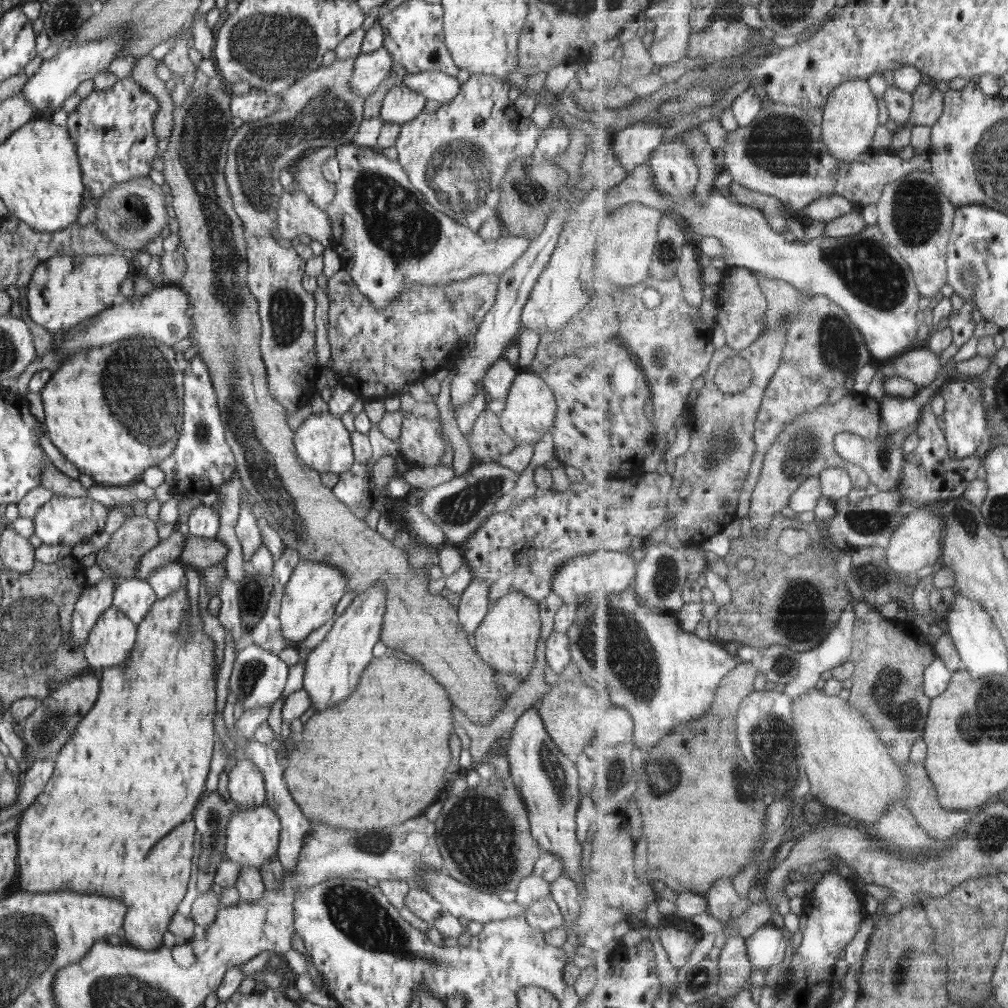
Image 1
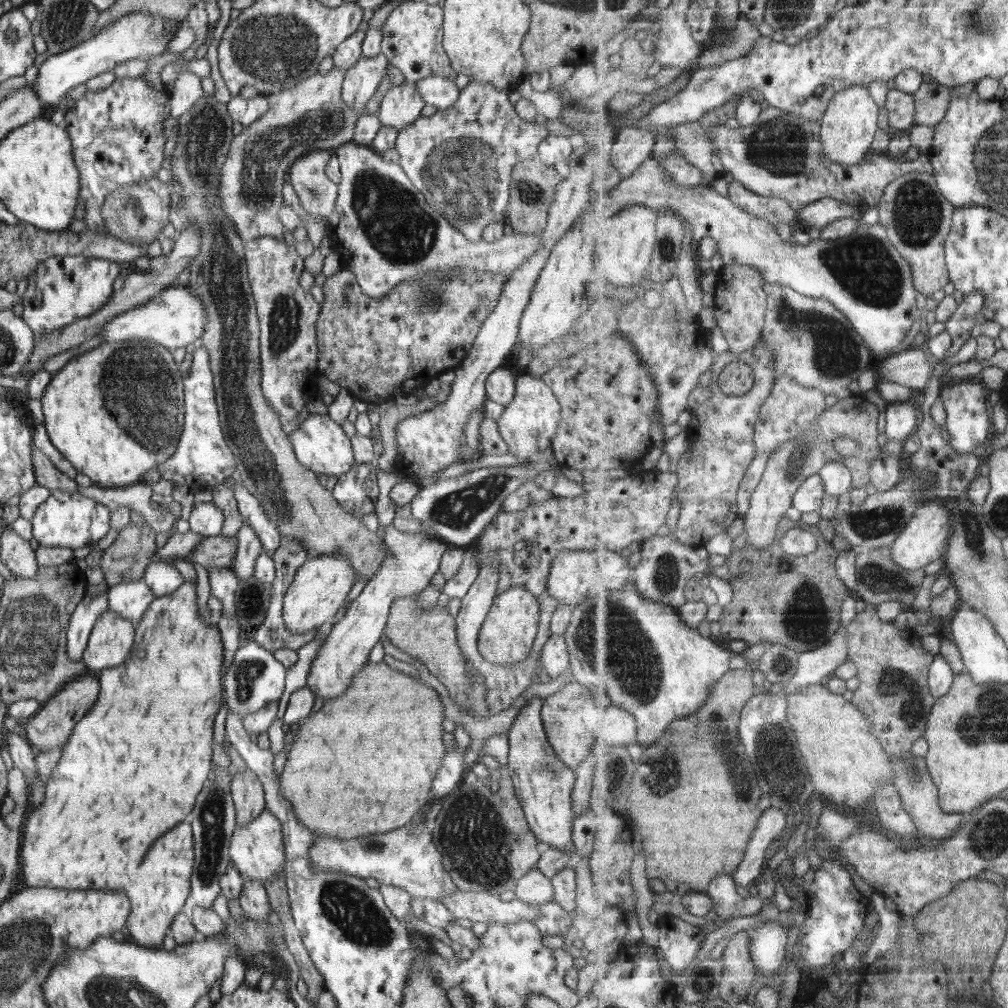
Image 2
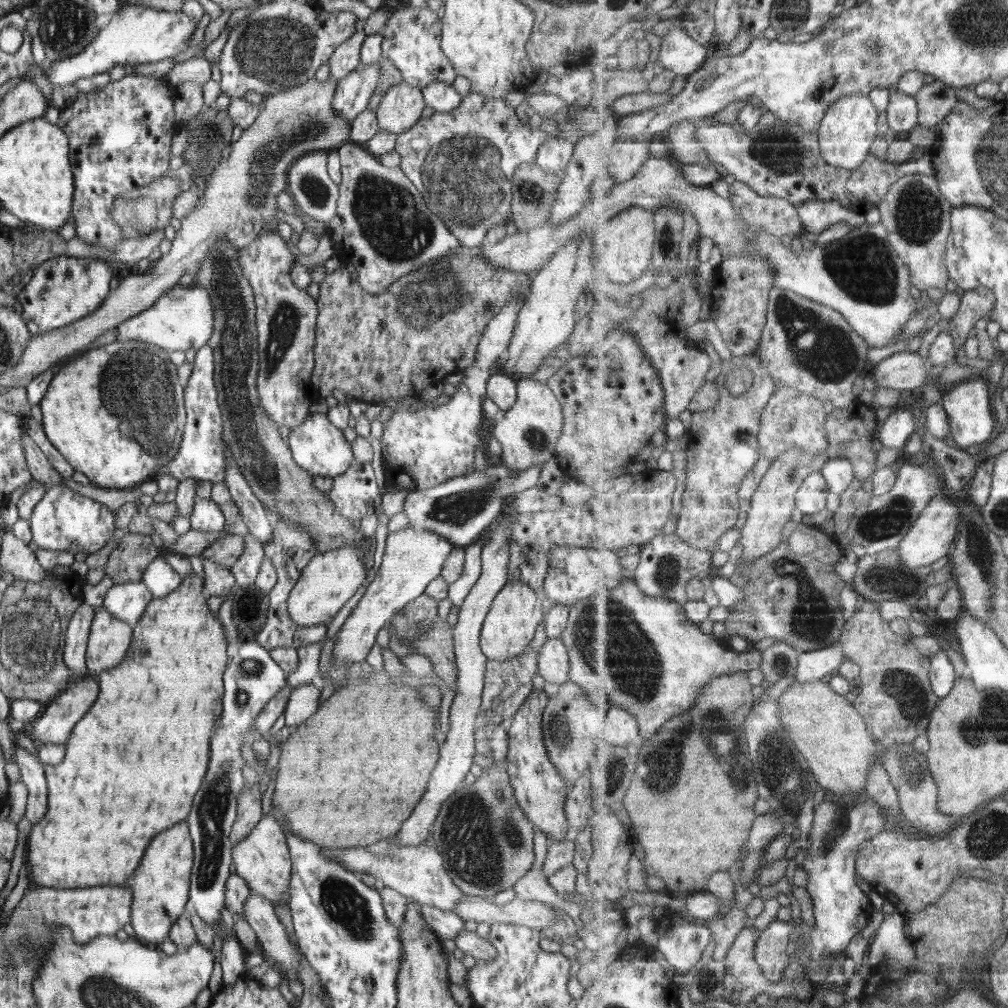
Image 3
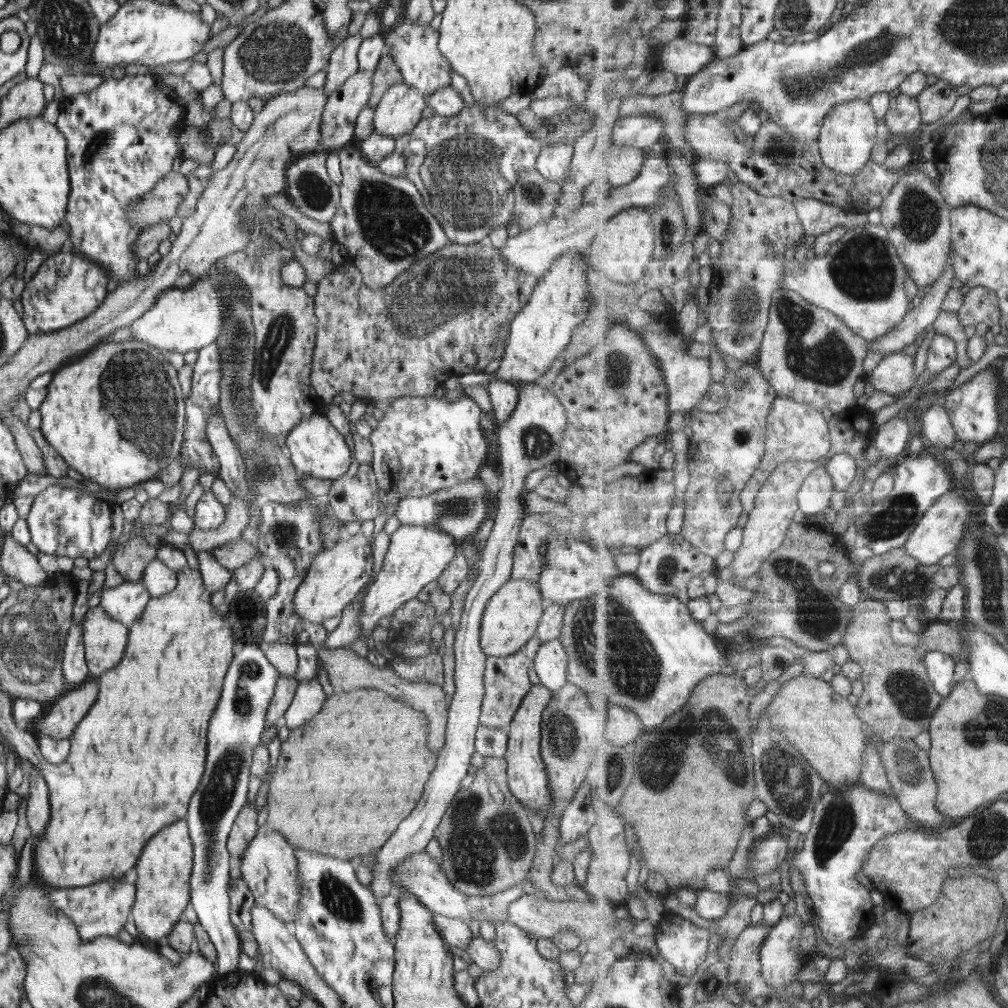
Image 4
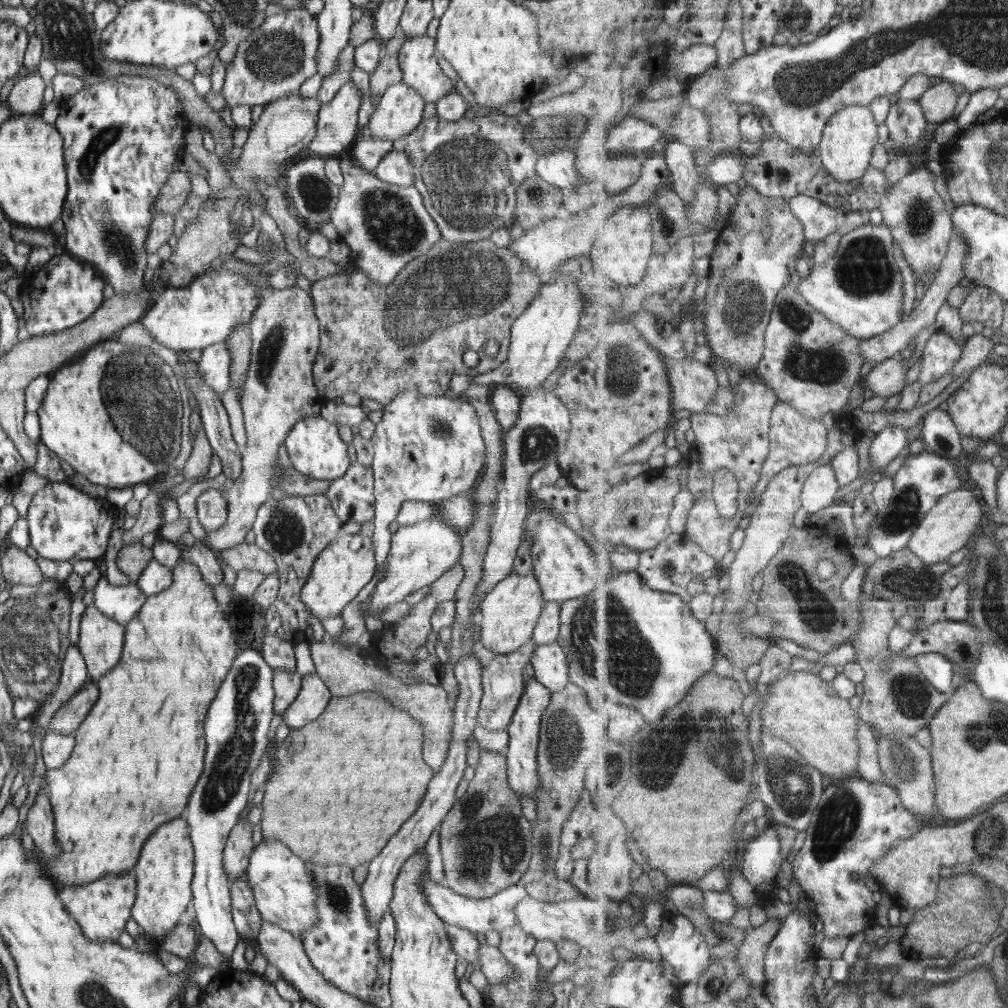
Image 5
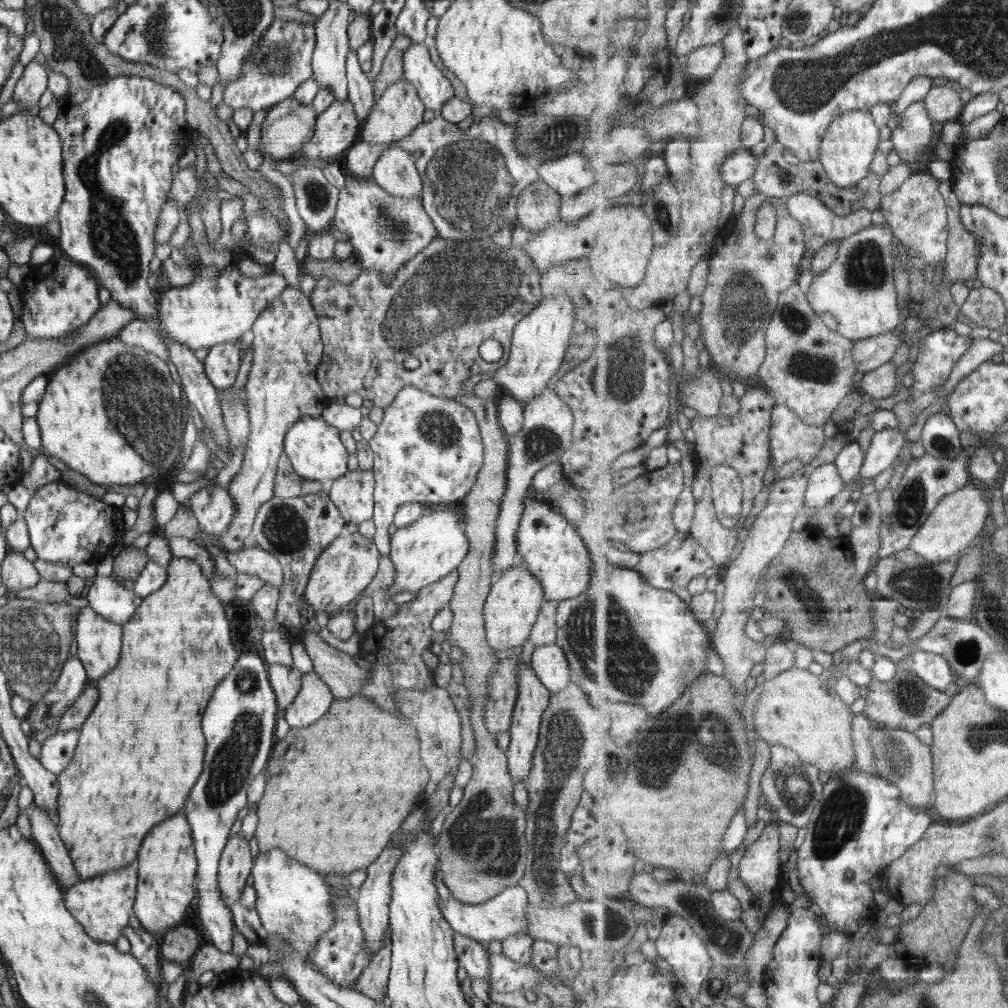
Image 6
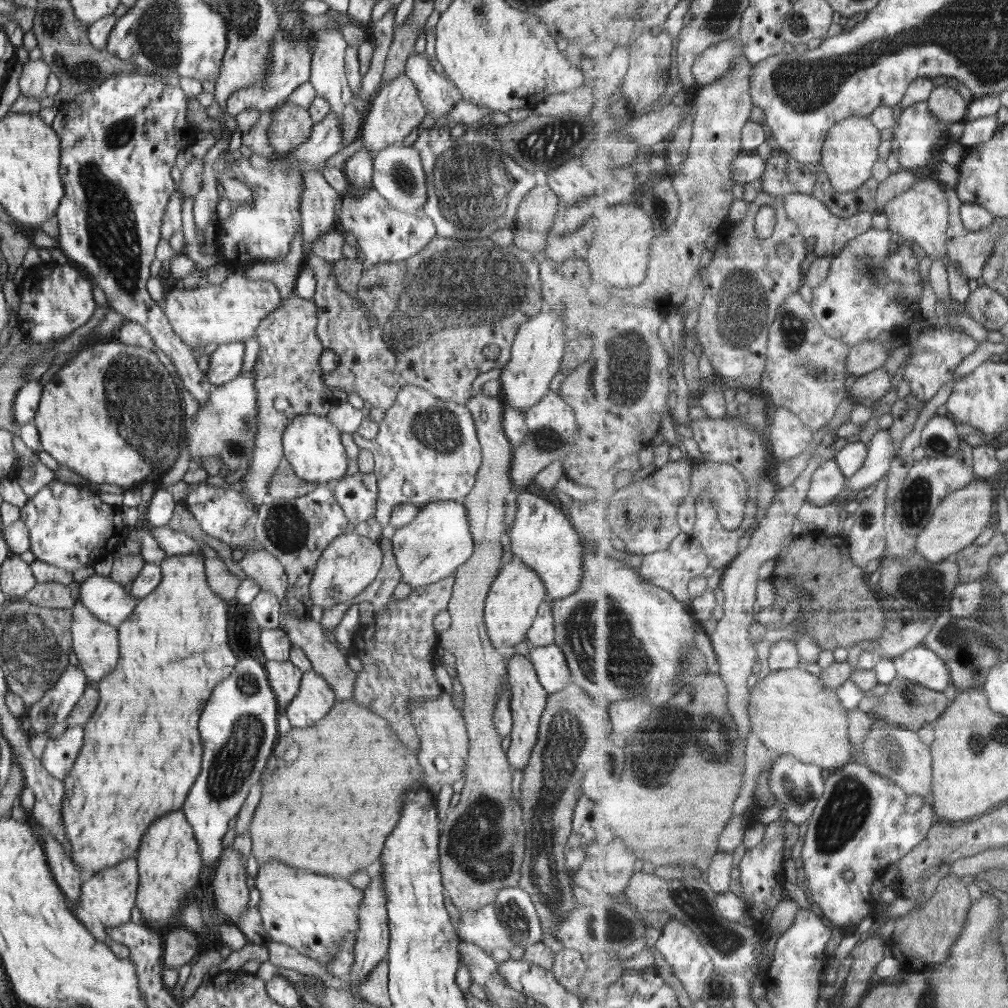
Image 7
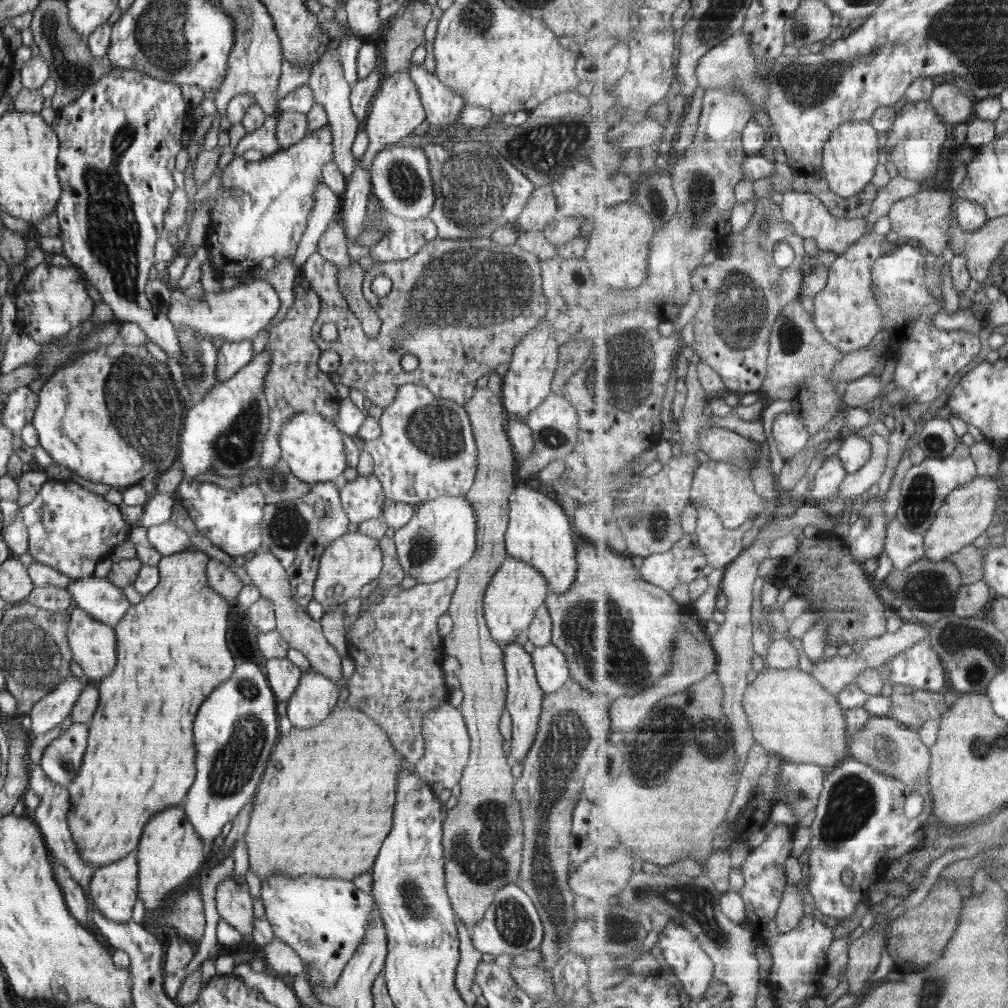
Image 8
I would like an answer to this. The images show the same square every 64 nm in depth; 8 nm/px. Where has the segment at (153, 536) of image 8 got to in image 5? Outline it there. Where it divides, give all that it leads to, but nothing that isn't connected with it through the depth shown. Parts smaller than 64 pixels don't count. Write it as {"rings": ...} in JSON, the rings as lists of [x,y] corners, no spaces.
{"rings":[[[196,542],[190,549],[186,549],[184,545],[178,544],[177,546],[180,548],[182,558],[198,566],[205,583],[208,584],[212,590],[216,584],[224,581],[222,566],[218,563],[212,549],[209,549],[206,545],[202,545],[200,542]]]}

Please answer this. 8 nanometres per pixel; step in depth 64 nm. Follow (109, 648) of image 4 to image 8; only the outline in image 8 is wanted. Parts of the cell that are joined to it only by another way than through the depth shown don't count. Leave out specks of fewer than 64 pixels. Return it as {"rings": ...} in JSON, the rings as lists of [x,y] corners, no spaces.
{"rings":[[[74,608],[67,628],[67,637],[73,660],[82,668],[87,680],[102,680],[117,662],[117,641],[114,628],[91,618],[82,608]]]}

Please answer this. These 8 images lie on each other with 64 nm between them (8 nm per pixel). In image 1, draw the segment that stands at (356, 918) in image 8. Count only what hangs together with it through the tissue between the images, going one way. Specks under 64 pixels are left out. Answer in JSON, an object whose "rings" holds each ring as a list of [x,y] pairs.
{"rings":[[[230,800],[229,805],[232,807],[232,817],[224,829],[226,855],[238,862],[241,867],[252,865],[258,867],[258,871],[262,872],[262,865],[266,865],[267,860],[277,855],[278,843],[280,843],[280,819],[268,804],[240,809]]]}

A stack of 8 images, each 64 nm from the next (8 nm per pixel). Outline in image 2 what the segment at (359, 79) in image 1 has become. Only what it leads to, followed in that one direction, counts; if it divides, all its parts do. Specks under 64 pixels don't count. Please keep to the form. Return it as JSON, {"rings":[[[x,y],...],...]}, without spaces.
{"rings":[[[384,53],[372,57],[360,57],[354,66],[346,70],[342,82],[342,99],[357,112],[364,112],[365,105],[376,92],[386,68],[390,65]]]}

